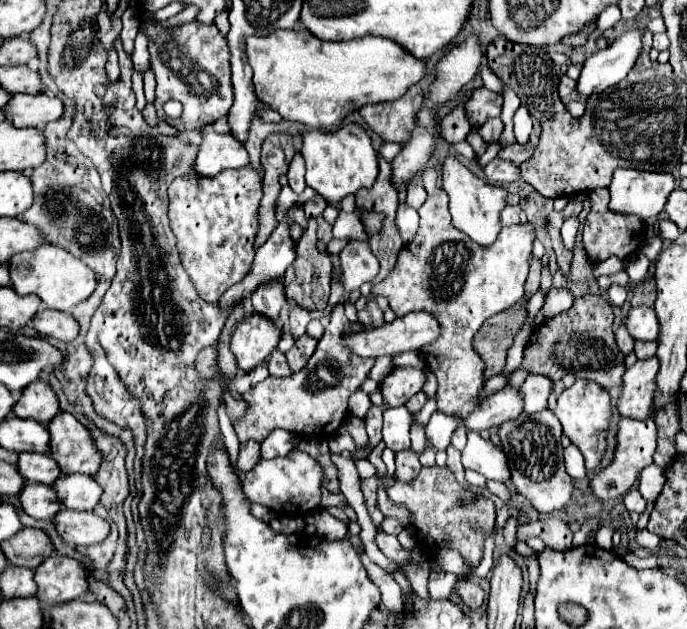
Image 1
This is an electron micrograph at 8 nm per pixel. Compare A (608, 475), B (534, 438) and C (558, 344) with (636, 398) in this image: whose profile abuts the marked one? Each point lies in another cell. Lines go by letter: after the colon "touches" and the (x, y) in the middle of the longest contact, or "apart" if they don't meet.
A: touches (636, 419)
B: apart
C: touches (622, 377)

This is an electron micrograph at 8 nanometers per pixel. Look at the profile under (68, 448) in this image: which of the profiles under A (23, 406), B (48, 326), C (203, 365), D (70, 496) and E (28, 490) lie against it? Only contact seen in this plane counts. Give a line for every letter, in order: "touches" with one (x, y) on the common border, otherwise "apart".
A: touches (52, 417)
B: apart
C: apart
D: touches (78, 473)
E: apart

